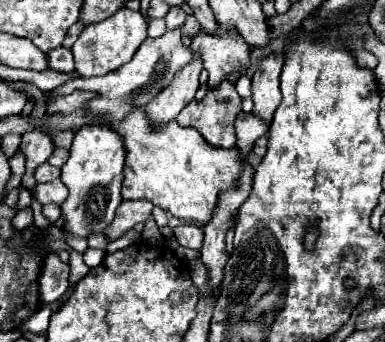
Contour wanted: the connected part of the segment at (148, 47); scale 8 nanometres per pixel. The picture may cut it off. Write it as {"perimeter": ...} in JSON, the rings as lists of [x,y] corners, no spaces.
{"perimeter":[[[180,29],[166,31],[158,39],[150,39],[148,37],[140,45],[140,49],[136,51],[136,57],[132,57],[132,61],[128,65],[124,65],[124,69],[116,69],[116,73],[108,73],[108,77],[92,77],[92,79],[80,77],[80,79],[68,81],[60,89],[56,89],[52,93],[52,97],[68,95],[68,93],[72,93],[76,89],[98,91],[98,97],[90,101],[92,115],[102,115],[108,121],[120,121],[134,107],[146,107],[146,103],[152,97],[156,97],[160,93],[160,89],[164,89],[164,85],[168,85],[168,81],[172,81],[176,71],[180,71],[180,67],[188,65],[190,59],[192,59],[190,49],[180,43]]]}

